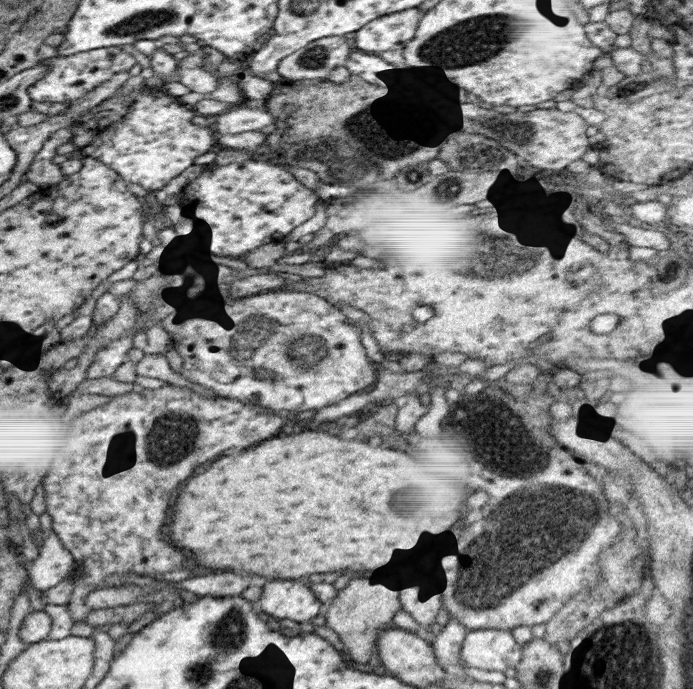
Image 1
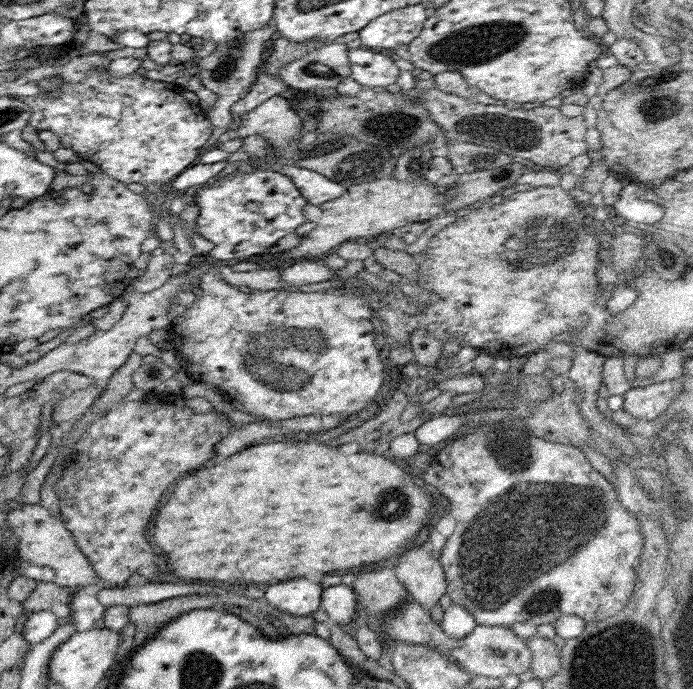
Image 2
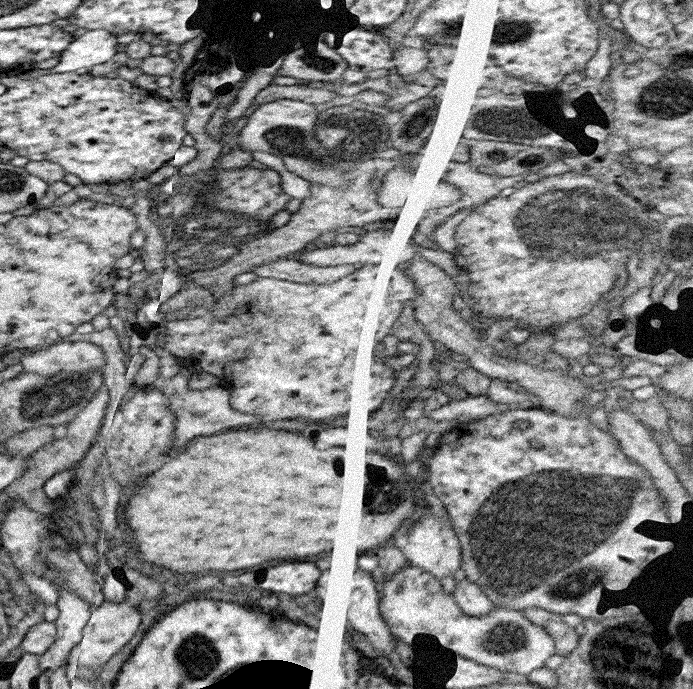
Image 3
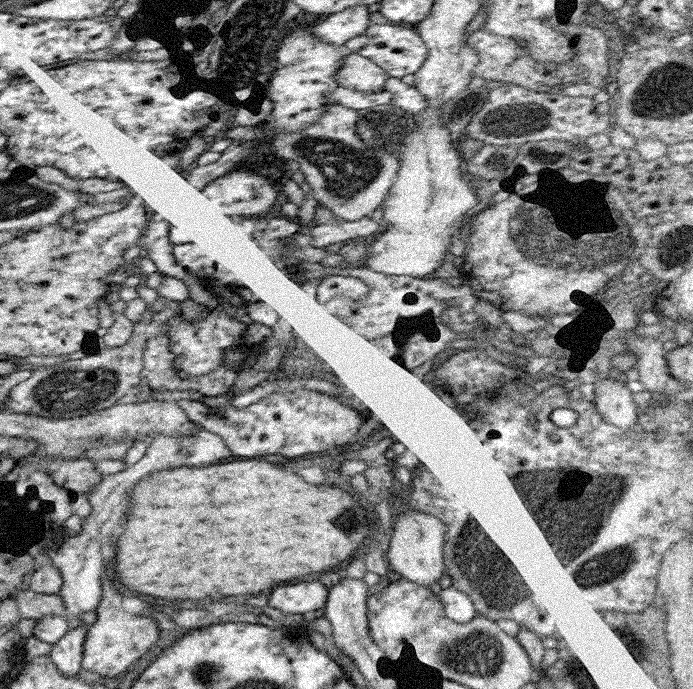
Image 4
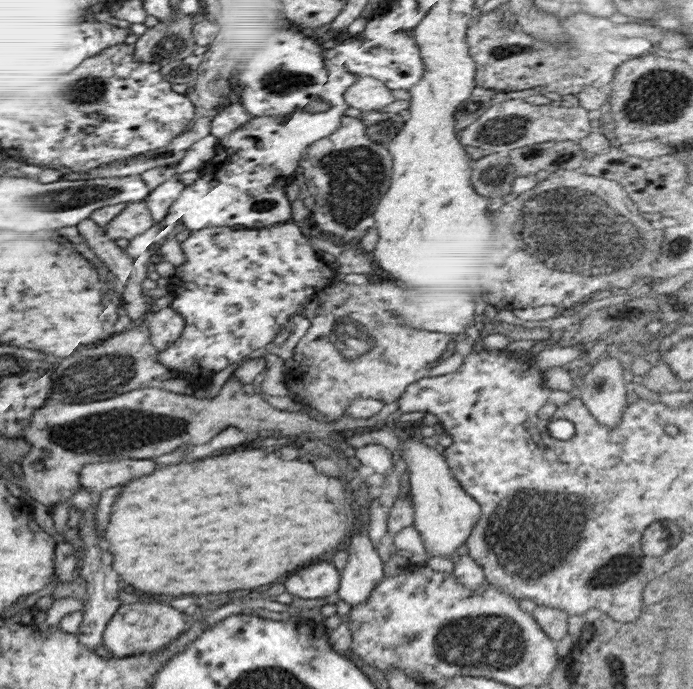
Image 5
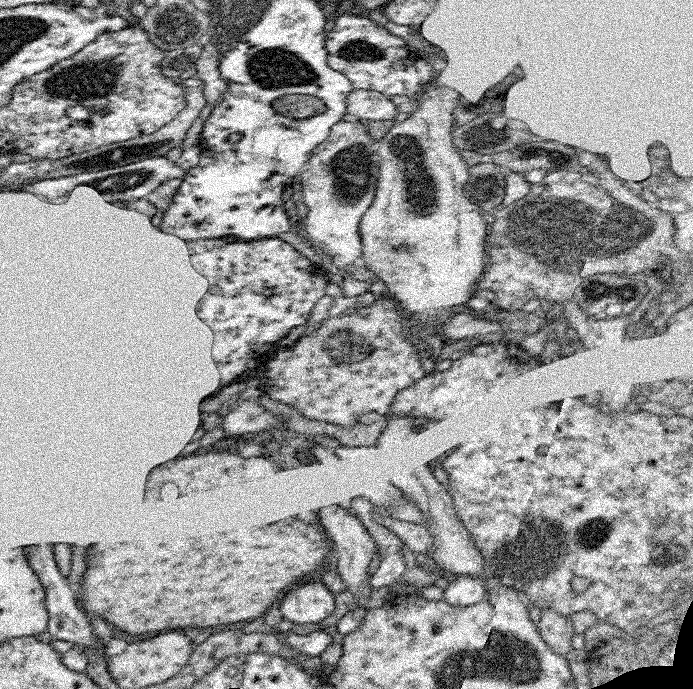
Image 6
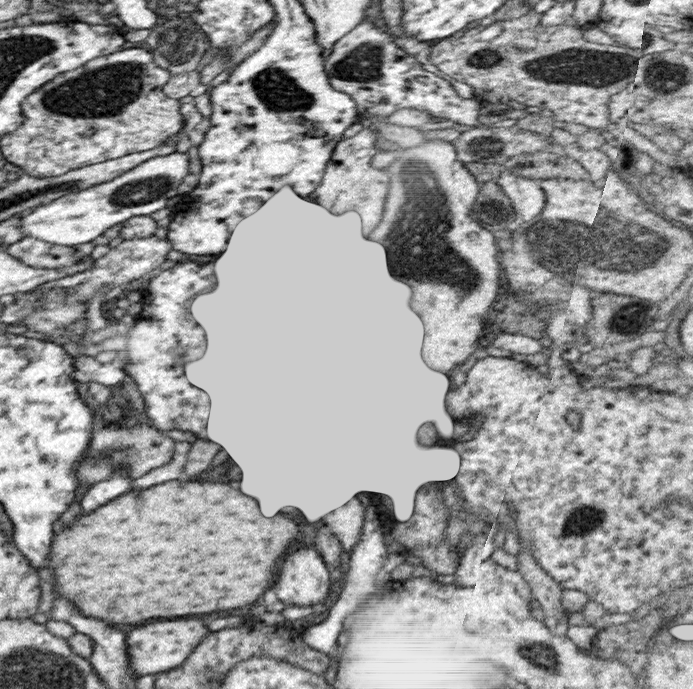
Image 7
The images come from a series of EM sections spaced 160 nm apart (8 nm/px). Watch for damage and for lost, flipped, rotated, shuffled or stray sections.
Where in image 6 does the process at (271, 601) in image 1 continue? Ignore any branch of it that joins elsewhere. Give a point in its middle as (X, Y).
(312, 602)

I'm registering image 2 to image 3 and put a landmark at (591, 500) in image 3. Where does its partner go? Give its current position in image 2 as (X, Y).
(570, 510)

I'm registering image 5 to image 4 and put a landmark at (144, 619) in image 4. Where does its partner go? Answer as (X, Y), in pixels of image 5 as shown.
(155, 609)

